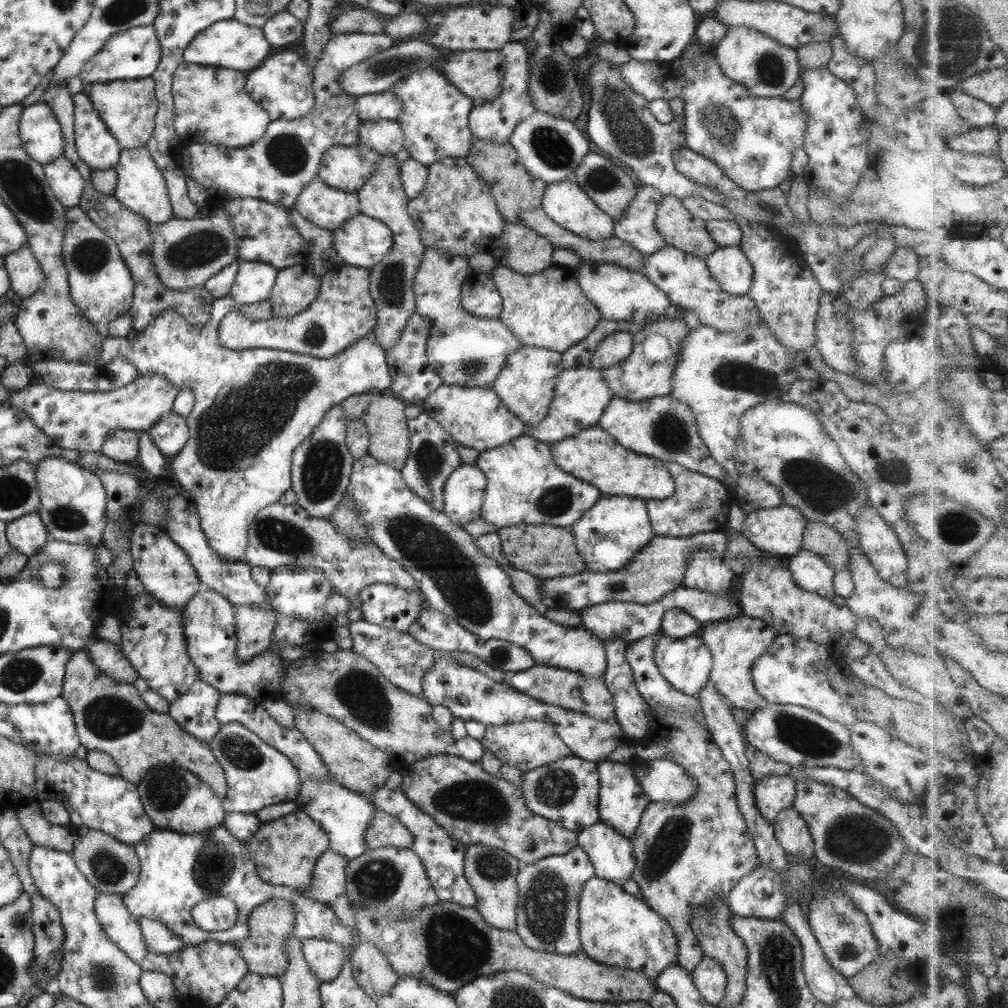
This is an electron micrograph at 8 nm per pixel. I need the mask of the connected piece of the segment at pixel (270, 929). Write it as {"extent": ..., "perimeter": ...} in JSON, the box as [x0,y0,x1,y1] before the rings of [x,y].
{"extent":[232,900,295,977],"perimeter":[[[270,900],[270,902],[260,904],[260,906],[252,912],[250,918],[248,918],[247,925],[249,935],[241,941],[236,941],[232,945],[239,950],[240,956],[246,961],[249,972],[259,974],[260,976],[277,977],[281,975],[287,965],[287,963],[283,961],[281,954],[283,942],[295,927],[294,912],[292,912],[290,902]]]}

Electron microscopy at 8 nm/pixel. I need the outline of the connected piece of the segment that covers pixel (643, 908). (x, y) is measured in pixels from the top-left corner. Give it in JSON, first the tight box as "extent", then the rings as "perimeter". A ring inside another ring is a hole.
{"extent":[579,876,679,982],"perimeter":[[[596,876],[585,882],[580,893],[579,937],[581,950],[586,957],[601,965],[639,970],[654,982],[660,976],[661,971],[679,964],[678,941],[668,921],[651,910],[642,899],[628,894],[621,885]]]}

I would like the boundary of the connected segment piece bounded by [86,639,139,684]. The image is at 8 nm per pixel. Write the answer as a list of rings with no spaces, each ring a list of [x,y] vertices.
[[[100,639],[93,642],[86,650],[91,658],[92,664],[108,678],[116,682],[133,682],[139,677],[138,671],[131,662],[123,655],[118,645]]]

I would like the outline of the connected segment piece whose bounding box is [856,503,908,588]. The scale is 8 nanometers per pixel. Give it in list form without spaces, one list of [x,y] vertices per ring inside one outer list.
[[[869,503],[860,508],[856,522],[861,550],[880,579],[907,588],[907,556],[897,532]]]

